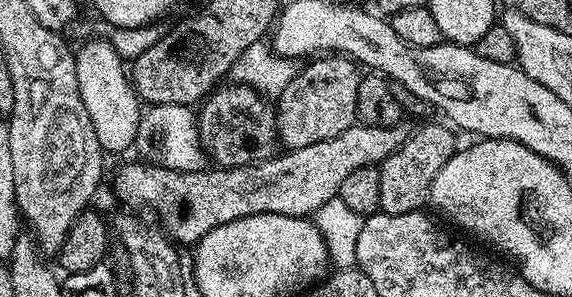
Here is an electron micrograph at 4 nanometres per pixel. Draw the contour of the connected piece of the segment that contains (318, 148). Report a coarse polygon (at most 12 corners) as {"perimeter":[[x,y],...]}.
{"perimeter":[[357,122],[259,164],[124,164],[116,196],[194,246],[254,214],[311,217],[409,129]]}

